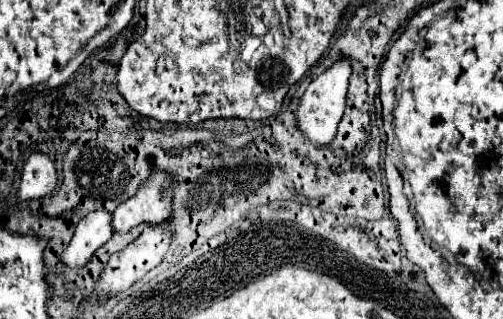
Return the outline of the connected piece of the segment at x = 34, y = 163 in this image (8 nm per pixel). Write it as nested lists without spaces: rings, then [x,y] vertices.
[[[31,154],[29,160],[23,166],[21,174],[21,186],[19,186],[19,198],[41,198],[49,194],[57,184],[57,170],[53,162],[45,154]]]

